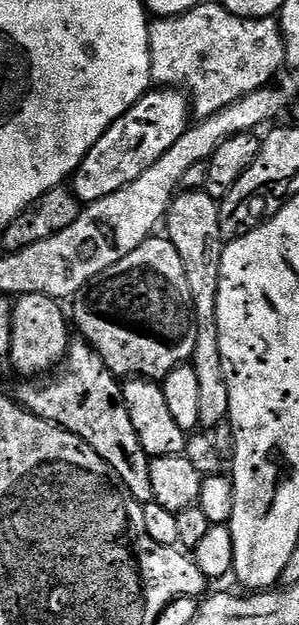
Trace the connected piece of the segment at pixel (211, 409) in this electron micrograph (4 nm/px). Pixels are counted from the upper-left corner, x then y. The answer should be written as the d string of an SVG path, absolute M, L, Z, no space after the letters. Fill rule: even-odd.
M189 190L180 193L172 201L171 209L167 211L165 219L165 237L171 241L173 248L177 248L177 256L181 256L181 264L185 264L185 272L189 276L189 292L193 292L195 301L195 315L197 316L197 348L193 352L190 365L194 366L199 381L201 399L200 427L204 431L214 431L214 426L219 426L228 421L229 418L229 388L223 371L223 360L221 358L221 340L217 332L217 292L221 280L221 256L223 255L224 241L221 230L221 212L219 202L211 199L210 193L203 190Z

